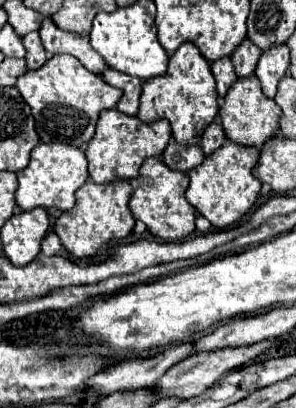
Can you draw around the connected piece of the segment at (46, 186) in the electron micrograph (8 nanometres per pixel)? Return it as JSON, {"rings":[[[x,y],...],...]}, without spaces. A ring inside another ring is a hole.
{"rings":[[[61,142],[55,144],[37,144],[31,152],[31,162],[25,170],[17,172],[19,188],[17,188],[17,204],[21,210],[35,210],[35,208],[57,208],[67,212],[75,206],[75,192],[87,182],[87,158],[85,154]]]}

